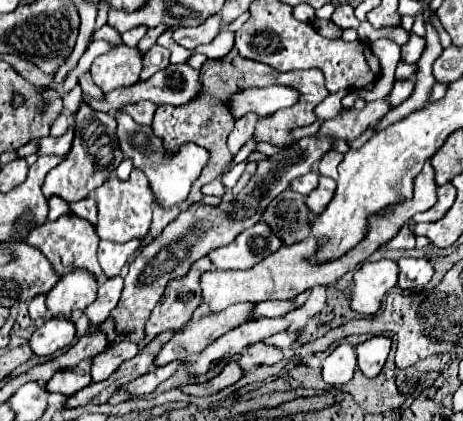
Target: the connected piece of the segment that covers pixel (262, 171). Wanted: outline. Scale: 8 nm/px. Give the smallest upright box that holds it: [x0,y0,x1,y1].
[91,136,331,344]

